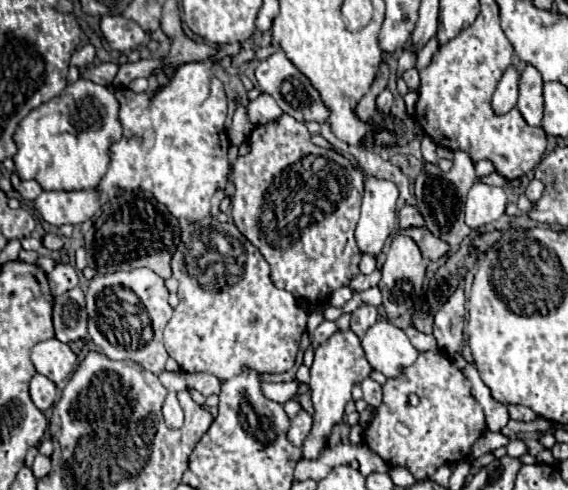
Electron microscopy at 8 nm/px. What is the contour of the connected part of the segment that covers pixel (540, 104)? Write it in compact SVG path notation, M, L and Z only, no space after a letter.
M530 64L524 66L520 76L520 96L516 108L524 116L524 120L530 126L540 126L542 112L544 112L544 100L542 100L542 76L538 70Z

